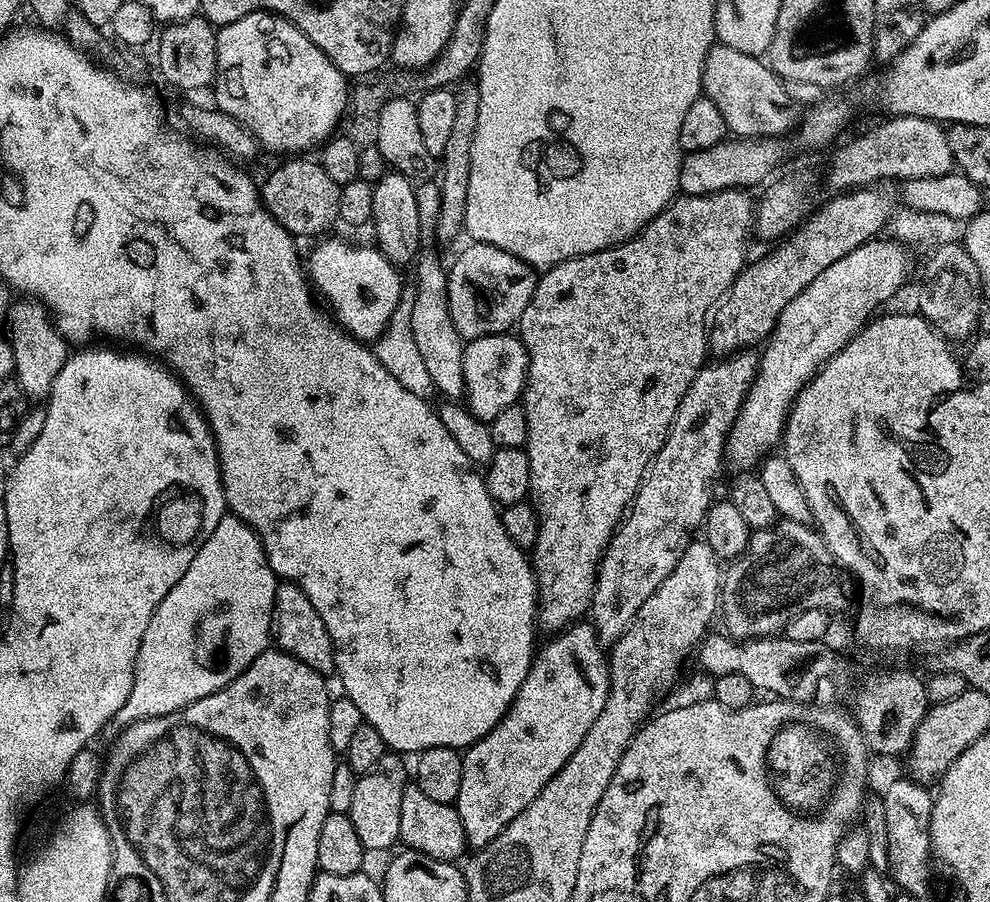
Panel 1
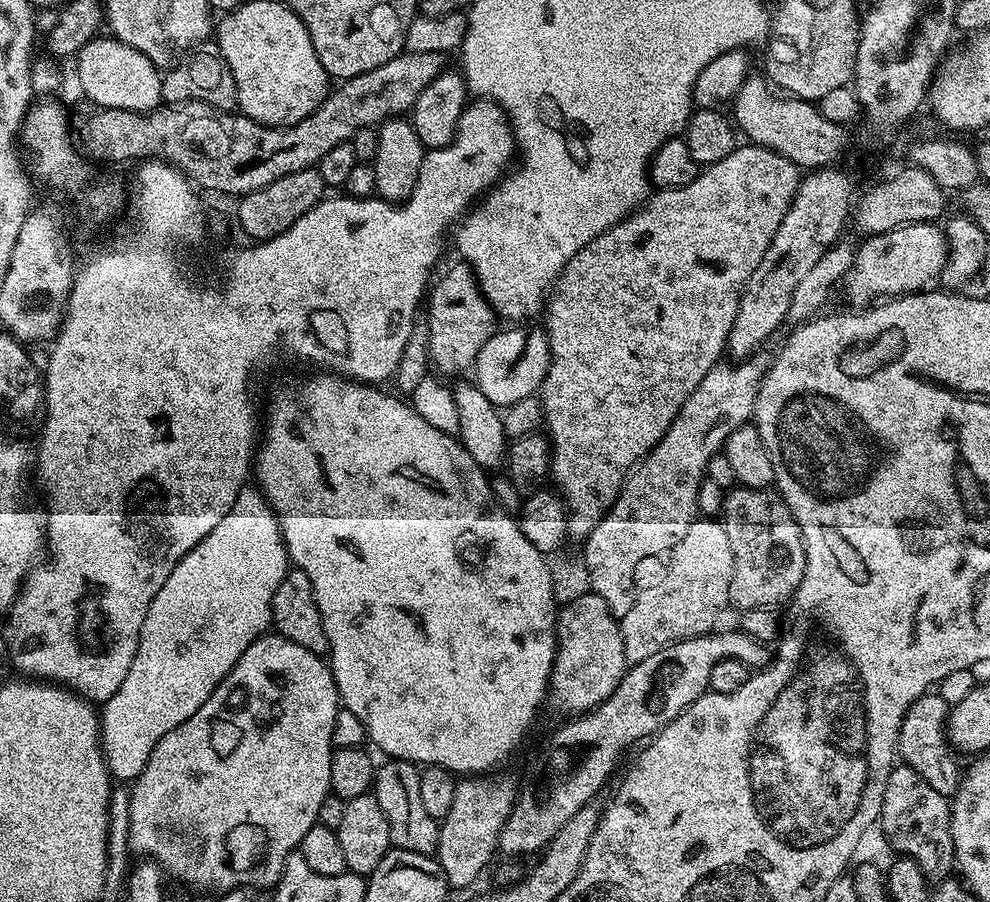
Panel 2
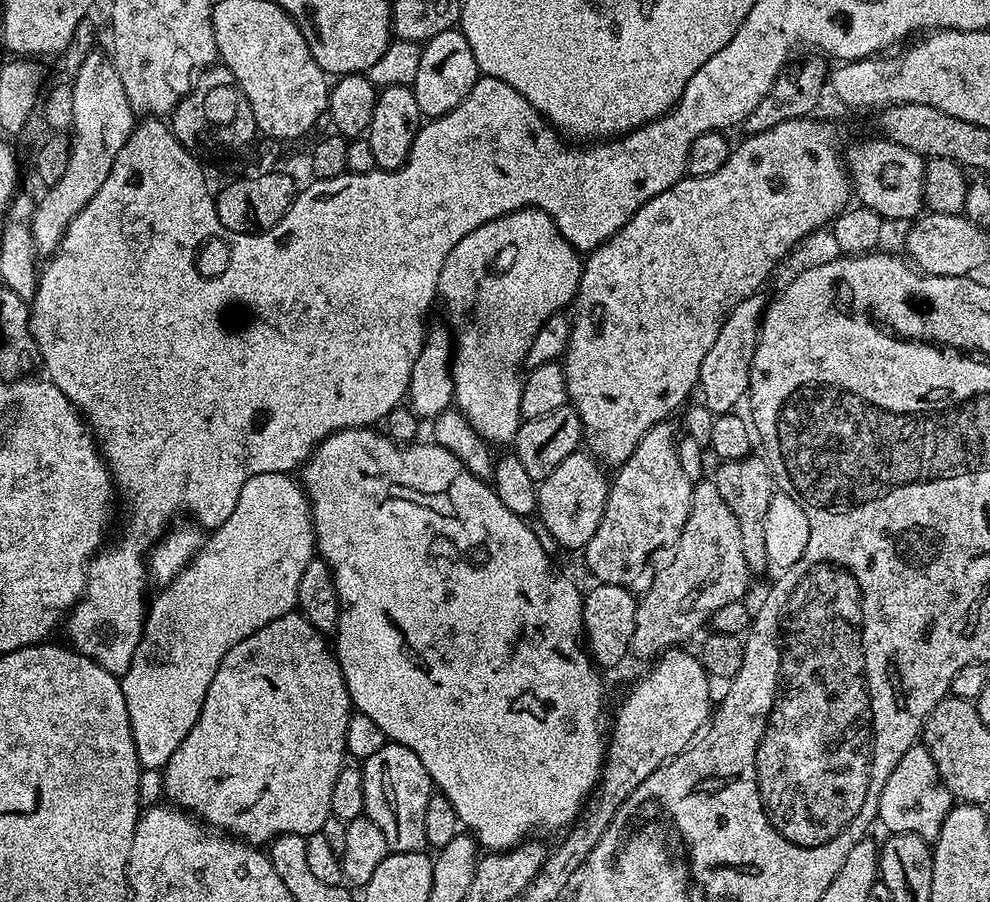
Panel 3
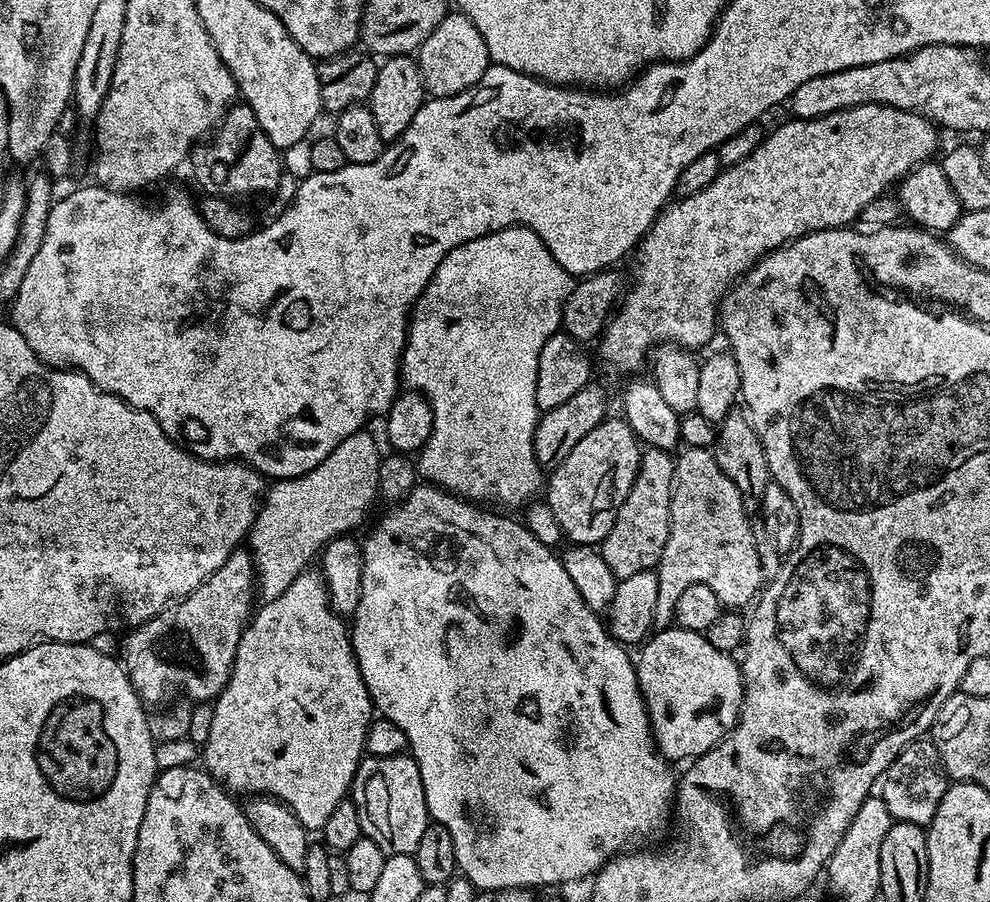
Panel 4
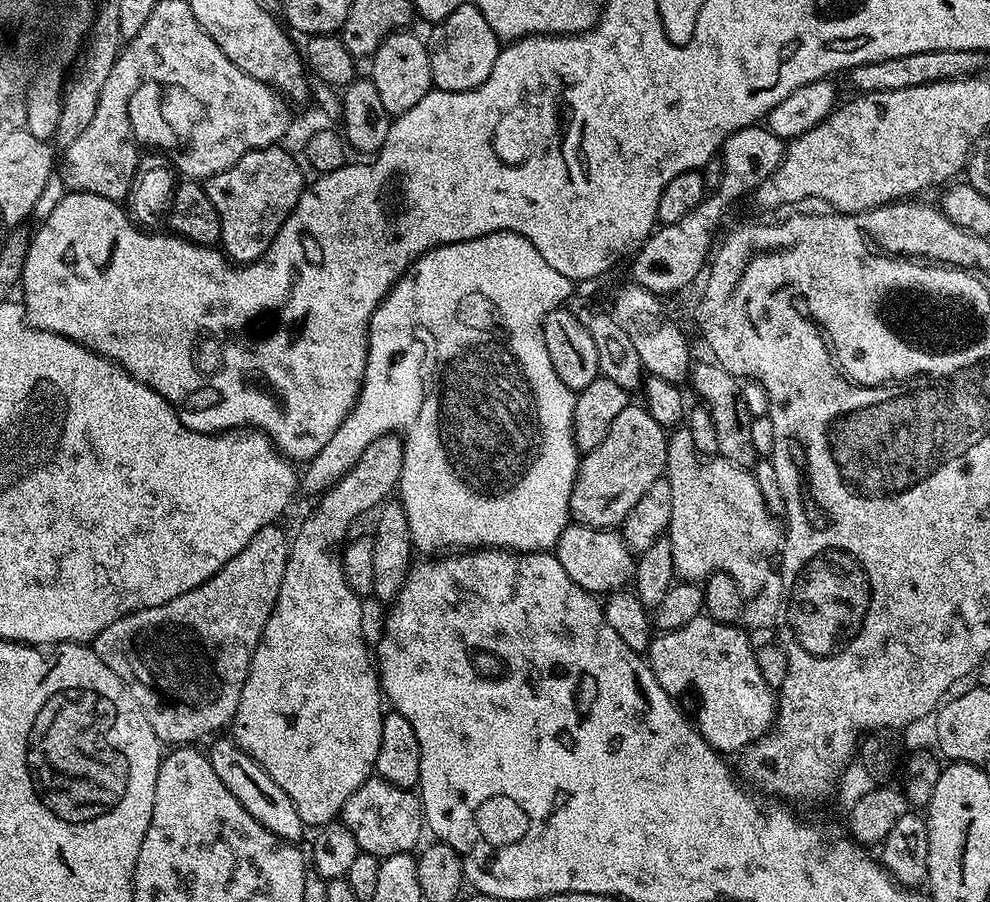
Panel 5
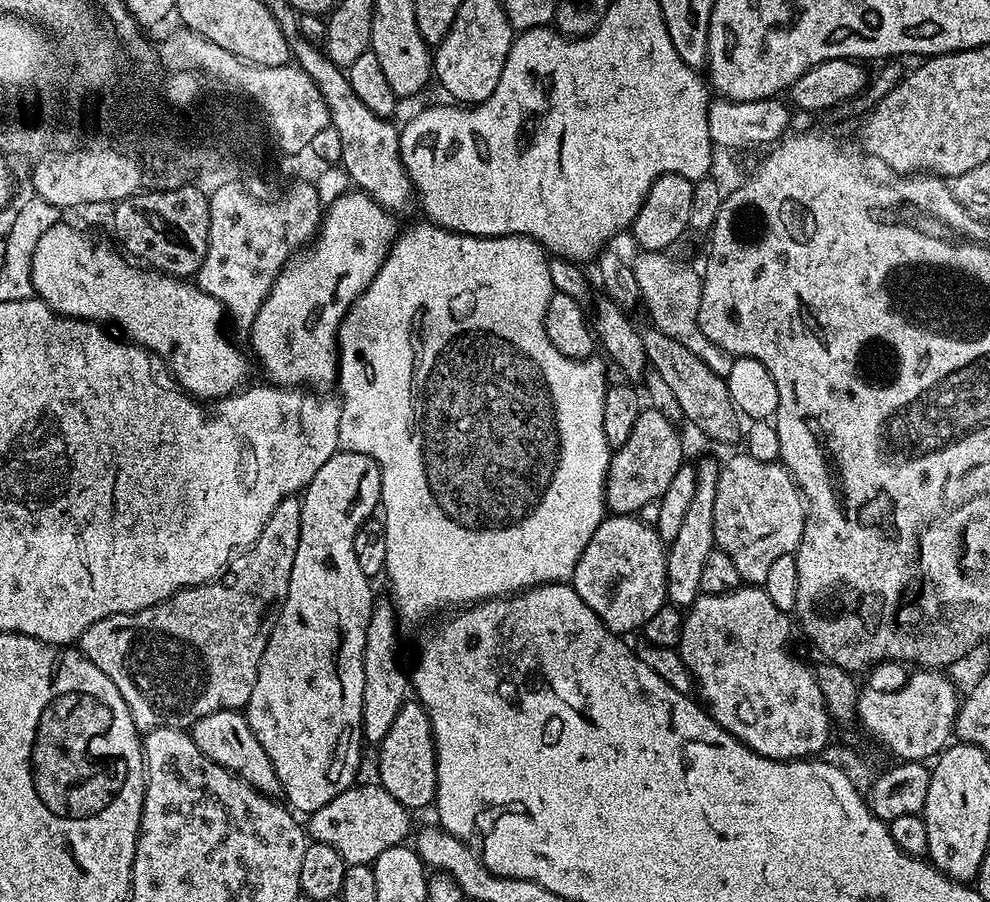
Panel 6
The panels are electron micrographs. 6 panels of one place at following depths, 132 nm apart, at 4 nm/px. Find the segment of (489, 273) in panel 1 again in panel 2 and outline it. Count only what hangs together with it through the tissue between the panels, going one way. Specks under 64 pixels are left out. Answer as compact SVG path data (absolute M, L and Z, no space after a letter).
M463 262L456 265L431 285L426 296L428 313L426 319L429 324L428 353L431 356L431 367L436 368L445 377L455 372L464 372L473 367L478 350L486 346L486 342L498 330L498 317L488 304L484 291L476 280L476 273Z

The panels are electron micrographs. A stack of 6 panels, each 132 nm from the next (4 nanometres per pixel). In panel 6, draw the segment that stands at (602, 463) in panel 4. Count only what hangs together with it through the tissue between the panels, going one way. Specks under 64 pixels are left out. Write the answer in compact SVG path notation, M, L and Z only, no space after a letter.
M648 406L643 409L634 424L634 430L630 430L630 438L621 448L615 449L612 460L608 463L608 477L604 483L604 502L609 513L617 516L626 516L639 513L646 502L659 500L662 494L666 494L666 486L670 486L674 474L678 474L680 468L685 467L684 444L680 441L680 432L675 423L667 420L658 409Z

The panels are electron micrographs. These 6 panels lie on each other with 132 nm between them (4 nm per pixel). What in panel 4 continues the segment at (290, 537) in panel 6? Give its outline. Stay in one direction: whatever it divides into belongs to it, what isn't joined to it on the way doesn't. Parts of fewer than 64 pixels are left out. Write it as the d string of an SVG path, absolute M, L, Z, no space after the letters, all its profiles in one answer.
M237 550L230 554L230 558L226 558L223 566L205 584L198 585L189 596L184 596L175 604L169 604L145 624L131 629L124 640L122 663L141 700L149 705L160 704L181 692L192 700L215 701L230 678L238 642L253 615L252 592L254 596L252 553L248 550Z

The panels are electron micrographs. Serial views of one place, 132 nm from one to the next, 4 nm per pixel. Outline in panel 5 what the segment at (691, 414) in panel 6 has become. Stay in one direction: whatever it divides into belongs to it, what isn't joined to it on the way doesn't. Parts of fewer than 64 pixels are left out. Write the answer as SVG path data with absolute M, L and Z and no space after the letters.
M696 362L691 365L690 381L692 380L693 390L702 399L708 400L704 402L714 422L714 434L718 434L719 459L741 466L752 466L758 460L756 440L752 437L754 417L748 412L746 402L743 401L741 381L728 373L721 364L707 363Z

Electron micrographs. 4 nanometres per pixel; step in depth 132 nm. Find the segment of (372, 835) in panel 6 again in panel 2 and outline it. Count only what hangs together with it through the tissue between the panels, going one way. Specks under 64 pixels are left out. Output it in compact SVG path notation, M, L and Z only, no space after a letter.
M395 758L384 763L388 764L381 763L376 773L374 795L382 806L382 812L386 814L393 845L411 852L435 853L440 841L440 826L437 820L430 818L430 814L426 814L426 809L422 806L422 797L418 791L420 772L417 765L411 760Z

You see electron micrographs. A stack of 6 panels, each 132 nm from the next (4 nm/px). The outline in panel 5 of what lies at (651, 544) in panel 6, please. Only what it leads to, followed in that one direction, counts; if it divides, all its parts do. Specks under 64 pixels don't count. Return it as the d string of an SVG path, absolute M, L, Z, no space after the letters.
M569 523L558 538L554 555L558 562L562 562L562 570L566 570L572 581L587 592L611 594L627 589L633 583L634 553L628 549L619 531Z

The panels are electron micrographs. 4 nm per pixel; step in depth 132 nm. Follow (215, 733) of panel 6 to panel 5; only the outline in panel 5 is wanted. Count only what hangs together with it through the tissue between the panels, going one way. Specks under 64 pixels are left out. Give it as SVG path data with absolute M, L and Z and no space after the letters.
M215 740L211 741L212 749L207 749L206 755L214 766L214 774L222 778L222 786L226 786L226 790L230 790L230 794L234 794L234 798L242 802L246 814L250 814L254 822L266 826L266 830L270 830L278 838L300 842L306 832L306 826L298 814L298 809L294 807L294 802L290 802L290 794L286 794L286 790L282 790L282 786L278 786L278 782L274 782L274 778L266 774L261 764L250 758L250 754L246 754L246 750L242 750L235 740Z

